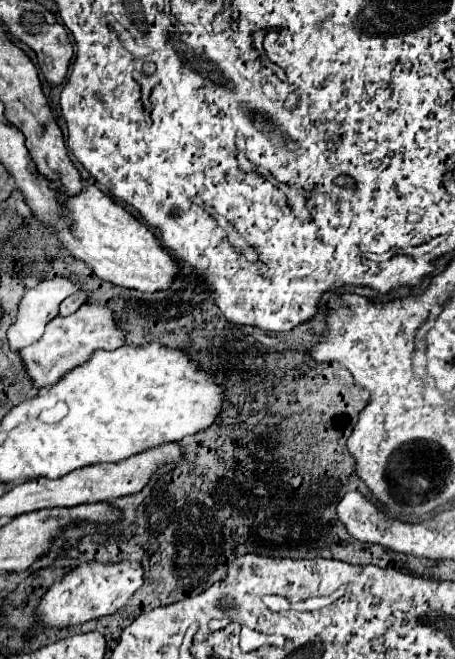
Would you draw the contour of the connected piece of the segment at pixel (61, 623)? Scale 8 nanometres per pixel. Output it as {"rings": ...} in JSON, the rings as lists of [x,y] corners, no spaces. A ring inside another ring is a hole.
{"rings":[[[83,562],[81,566],[69,570],[61,580],[53,582],[45,594],[41,596],[31,628],[25,630],[23,640],[29,642],[37,636],[37,632],[43,632],[47,628],[69,628],[79,626],[83,622],[89,622],[93,618],[101,618],[107,614],[117,612],[127,604],[127,600],[143,586],[143,566],[139,562]]]}

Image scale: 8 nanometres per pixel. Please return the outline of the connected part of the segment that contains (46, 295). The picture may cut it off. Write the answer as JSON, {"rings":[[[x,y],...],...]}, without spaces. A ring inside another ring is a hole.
{"rings":[[[65,278],[45,280],[45,282],[39,282],[35,288],[31,288],[19,302],[17,318],[7,330],[9,348],[17,352],[37,342],[39,336],[43,334],[45,324],[57,316],[59,304],[67,296],[75,294],[77,290],[79,286],[71,284]]]}

